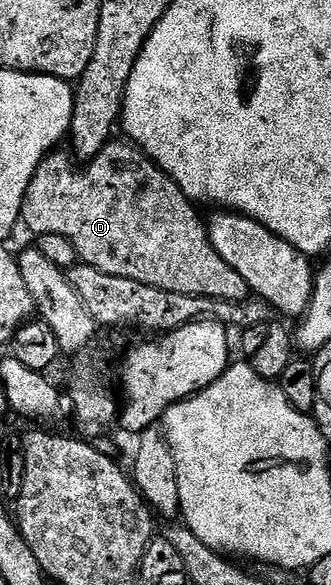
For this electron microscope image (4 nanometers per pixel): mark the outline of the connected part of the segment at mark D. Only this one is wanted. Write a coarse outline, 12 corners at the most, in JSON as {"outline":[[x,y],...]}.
{"outline":[[131,142],[45,156],[20,218],[102,274],[249,299]]}

